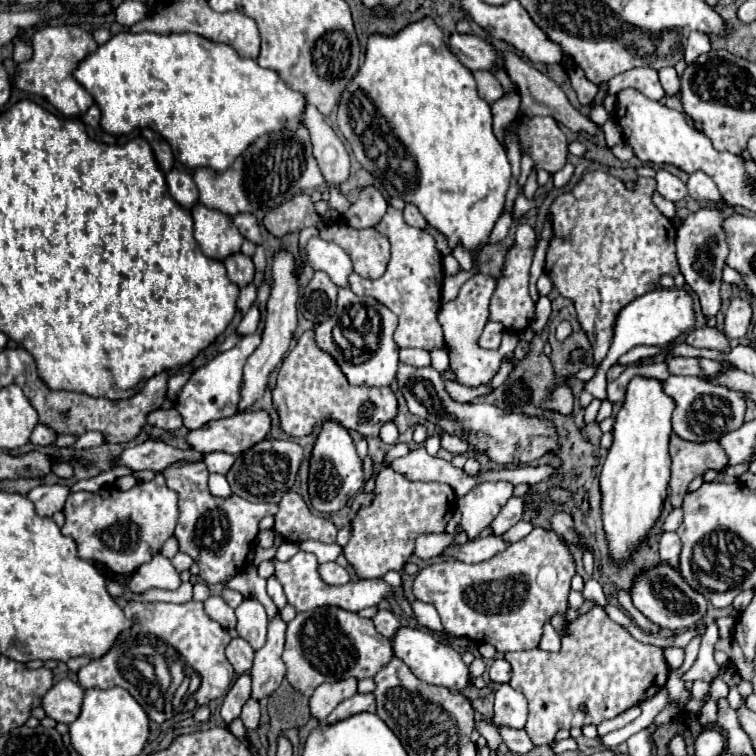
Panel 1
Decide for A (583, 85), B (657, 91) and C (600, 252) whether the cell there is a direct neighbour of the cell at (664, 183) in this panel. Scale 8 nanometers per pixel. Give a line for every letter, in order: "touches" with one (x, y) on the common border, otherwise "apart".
A: apart
B: apart
C: touches (656, 185)

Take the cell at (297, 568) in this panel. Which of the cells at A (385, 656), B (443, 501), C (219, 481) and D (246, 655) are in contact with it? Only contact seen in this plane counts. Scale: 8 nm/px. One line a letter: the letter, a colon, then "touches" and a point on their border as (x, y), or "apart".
A: touches (329, 606)
B: touches (371, 578)
C: apart
D: apart

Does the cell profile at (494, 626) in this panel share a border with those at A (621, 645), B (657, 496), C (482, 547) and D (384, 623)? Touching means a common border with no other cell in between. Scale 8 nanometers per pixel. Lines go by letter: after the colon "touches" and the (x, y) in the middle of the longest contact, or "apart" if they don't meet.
A: touches (519, 650)
B: apart
C: touches (485, 560)
D: apart

